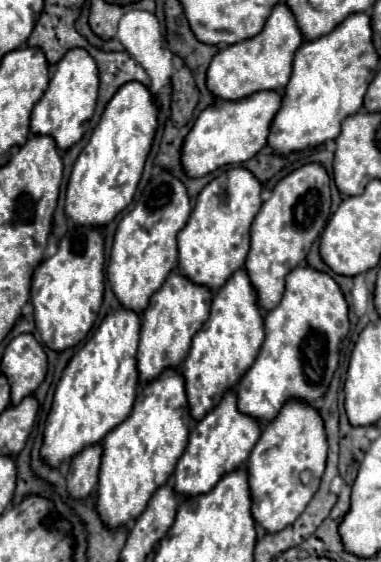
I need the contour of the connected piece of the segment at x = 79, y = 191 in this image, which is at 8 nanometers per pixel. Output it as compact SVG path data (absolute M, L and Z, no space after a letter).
M124 84L118 90L118 96L110 100L106 112L100 118L100 124L78 156L68 180L64 214L76 226L104 228L110 220L116 218L118 212L122 212L132 202L154 140L158 124L156 114L158 108L154 104L154 98L150 96L148 88L142 88L142 84Z

